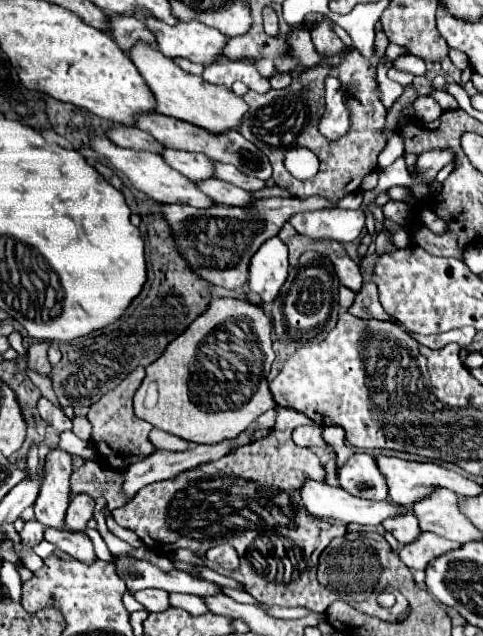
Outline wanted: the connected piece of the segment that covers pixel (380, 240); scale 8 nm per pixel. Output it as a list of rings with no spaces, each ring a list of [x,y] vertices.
[[[385,230],[375,236],[375,246],[377,246],[377,254],[385,254],[385,252],[393,252],[395,250],[395,246],[389,242],[389,236],[387,236]]]

